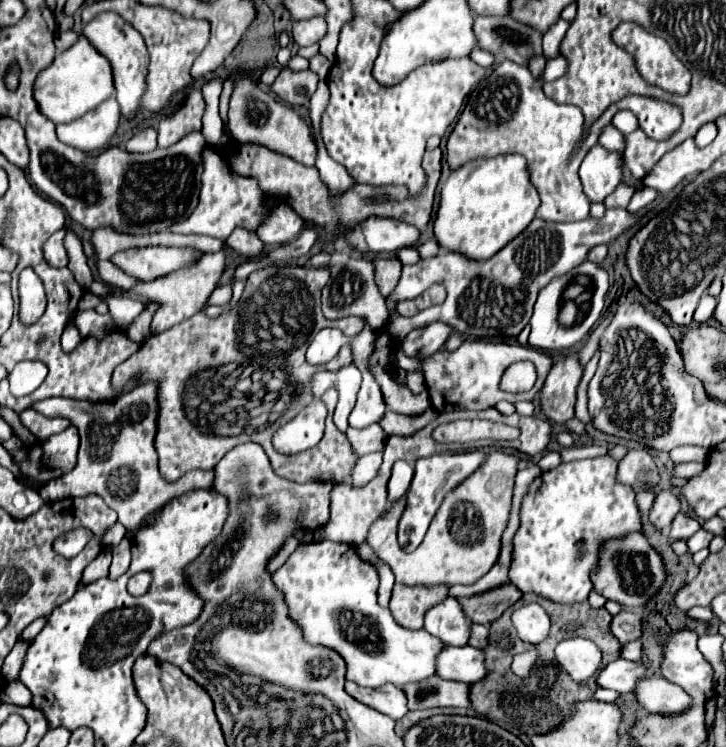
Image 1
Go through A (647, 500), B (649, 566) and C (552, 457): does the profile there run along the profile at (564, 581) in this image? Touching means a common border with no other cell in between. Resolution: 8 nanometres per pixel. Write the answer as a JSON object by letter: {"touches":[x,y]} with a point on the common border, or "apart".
{"A":{"touches":[637,504]},"B":{"touches":[600,550]},"C":{"touches":[552,469]}}

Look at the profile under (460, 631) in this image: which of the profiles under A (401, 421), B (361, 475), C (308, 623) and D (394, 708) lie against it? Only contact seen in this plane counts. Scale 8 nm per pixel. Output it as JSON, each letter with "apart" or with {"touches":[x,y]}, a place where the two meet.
{"A":"apart","B":"apart","C":{"touches":[434,635]},"D":"apart"}

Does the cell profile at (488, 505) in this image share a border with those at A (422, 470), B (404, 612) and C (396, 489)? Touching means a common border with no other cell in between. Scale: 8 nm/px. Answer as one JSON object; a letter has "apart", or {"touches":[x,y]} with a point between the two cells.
{"A":{"touches":[434,512]},"B":{"touches":[421,585]},"C":{"touches":[398,498]}}

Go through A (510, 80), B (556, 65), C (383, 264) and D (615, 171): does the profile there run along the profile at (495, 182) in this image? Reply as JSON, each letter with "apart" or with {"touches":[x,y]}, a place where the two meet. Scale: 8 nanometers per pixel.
{"A":{"touches":[504,154]},"B":"apart","C":"apart","D":"apart"}

